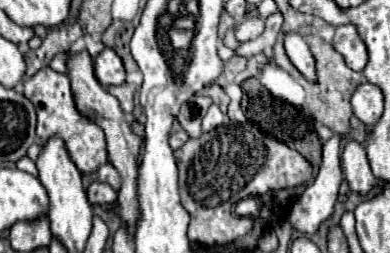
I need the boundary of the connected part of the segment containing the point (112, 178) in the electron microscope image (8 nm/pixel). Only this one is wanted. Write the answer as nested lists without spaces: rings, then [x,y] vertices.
[[[102,164],[100,168],[98,168],[98,172],[96,172],[96,176],[98,176],[98,180],[100,182],[108,182],[114,190],[120,190],[120,174],[116,172],[116,168],[112,166],[112,164]]]

